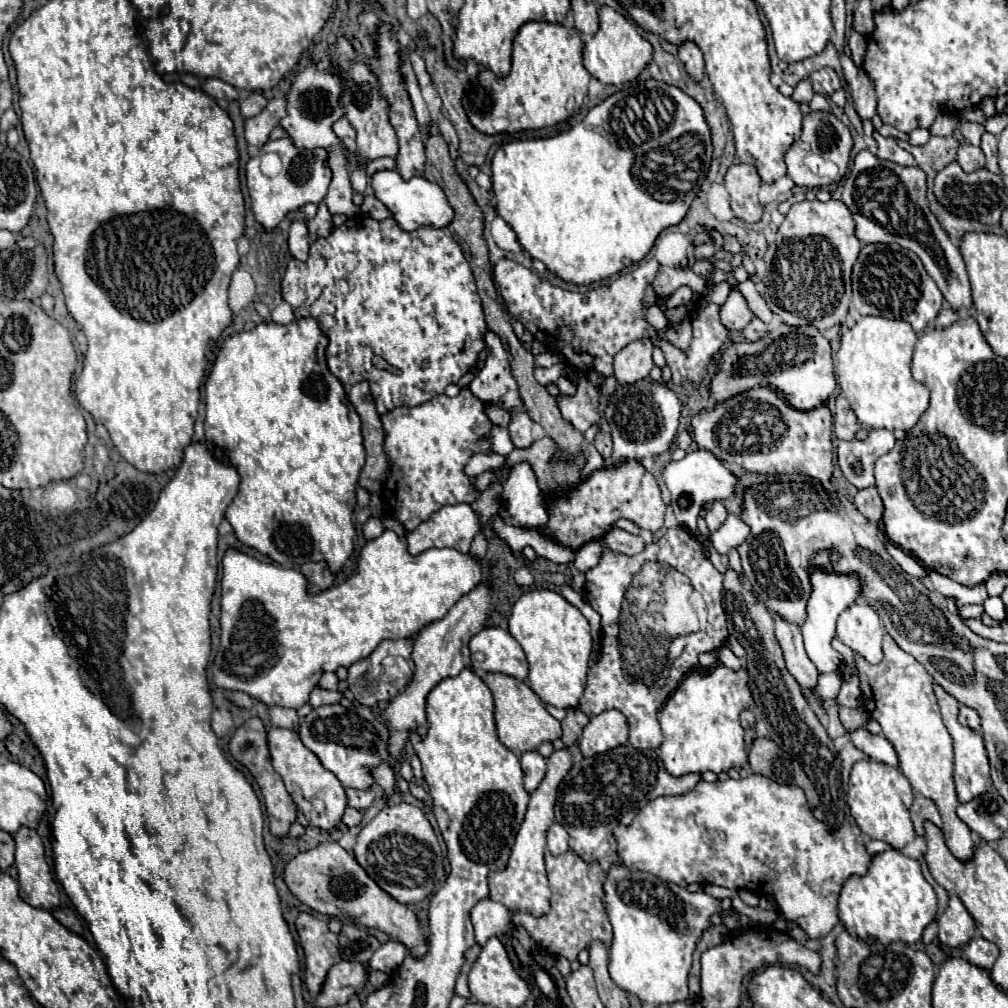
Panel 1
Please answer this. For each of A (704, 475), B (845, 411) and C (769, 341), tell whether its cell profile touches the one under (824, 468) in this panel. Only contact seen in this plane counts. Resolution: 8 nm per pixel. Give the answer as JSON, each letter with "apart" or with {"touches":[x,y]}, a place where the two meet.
{"A":{"touches":[716,457]},"B":{"touches":[832,420]},"C":{"touches":[773,390]}}

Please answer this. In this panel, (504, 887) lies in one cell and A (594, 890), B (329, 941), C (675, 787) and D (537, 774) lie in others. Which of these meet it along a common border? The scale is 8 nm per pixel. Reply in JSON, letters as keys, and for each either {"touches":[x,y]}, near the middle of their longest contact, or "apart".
{"A":{"touches":[550,891]},"B":"apart","C":{"touches":[558,788]},"D":{"touches":[542,778]}}

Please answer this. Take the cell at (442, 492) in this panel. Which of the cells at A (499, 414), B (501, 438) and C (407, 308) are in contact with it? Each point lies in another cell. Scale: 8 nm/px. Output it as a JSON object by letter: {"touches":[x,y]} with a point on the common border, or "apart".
{"A":{"touches":[487,416]},"B":{"touches":[491,440]},"C":{"touches":[411,405]}}

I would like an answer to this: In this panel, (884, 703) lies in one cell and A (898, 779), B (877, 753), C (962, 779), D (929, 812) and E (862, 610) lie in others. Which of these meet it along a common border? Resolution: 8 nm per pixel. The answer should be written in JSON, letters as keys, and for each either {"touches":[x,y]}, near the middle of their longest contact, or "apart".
{"A":{"touches":[907,779]},"B":{"touches":[893,746]},"C":{"touches":[952,742]},"D":{"touches":[936,806]},"E":{"touches":[866,658]}}

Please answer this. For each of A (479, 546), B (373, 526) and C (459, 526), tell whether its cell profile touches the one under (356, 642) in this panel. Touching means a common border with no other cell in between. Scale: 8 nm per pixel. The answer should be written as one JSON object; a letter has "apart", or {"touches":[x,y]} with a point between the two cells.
{"A":{"touches":[474,558]},"B":{"touches":[376,537]},"C":{"touches":[433,547]}}

